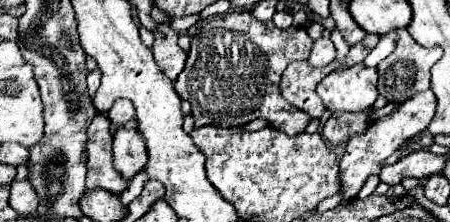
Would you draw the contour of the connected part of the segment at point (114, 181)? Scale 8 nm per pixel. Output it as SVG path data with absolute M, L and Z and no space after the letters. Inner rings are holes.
M97 115L87 129L85 192L103 187L115 195L127 189L127 181L115 171L111 163L111 123L105 115Z

